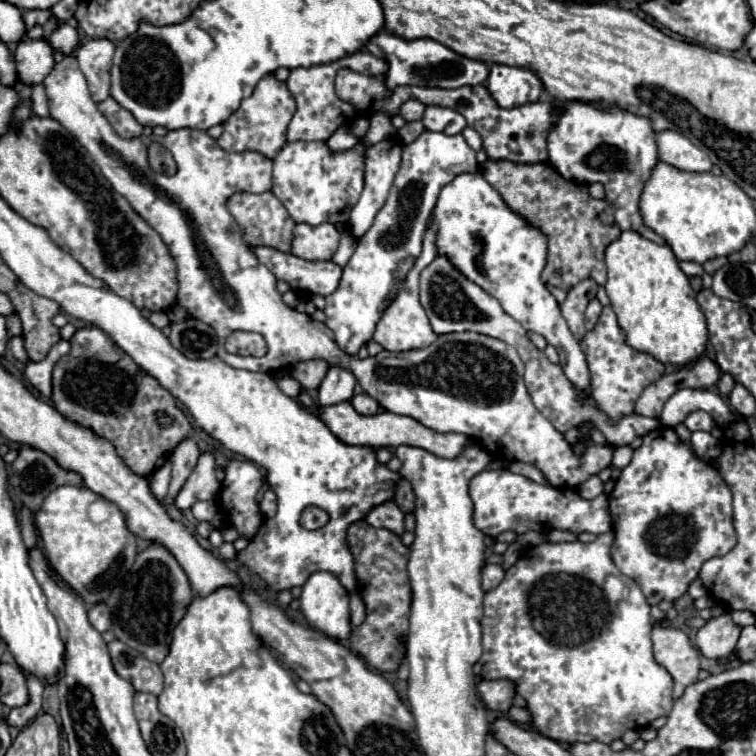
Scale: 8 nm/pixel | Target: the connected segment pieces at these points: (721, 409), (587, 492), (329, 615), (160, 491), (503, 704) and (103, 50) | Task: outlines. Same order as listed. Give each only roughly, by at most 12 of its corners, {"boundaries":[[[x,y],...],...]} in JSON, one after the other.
{"boundaries":[[[681,389],[665,403],[659,423],[675,427],[689,413],[709,411],[723,429],[735,413],[717,393]],[[591,475],[577,487],[583,499],[595,499],[603,493],[599,475]],[[335,575],[303,585],[307,623],[331,639],[351,633],[349,593]],[[171,461],[149,477],[149,489],[157,501],[165,497],[171,481]],[[509,681],[477,683],[483,703],[507,713],[515,687]],[[89,39],[75,51],[95,103],[109,97],[113,43]]]}

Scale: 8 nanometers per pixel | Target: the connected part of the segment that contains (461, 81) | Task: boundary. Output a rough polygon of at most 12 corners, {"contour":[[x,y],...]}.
{"contour":[[381,31],[367,51],[387,85],[457,89],[489,67],[433,39]]}

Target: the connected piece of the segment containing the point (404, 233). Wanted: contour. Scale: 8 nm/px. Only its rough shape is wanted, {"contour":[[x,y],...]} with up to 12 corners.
{"contour":[[423,131],[357,241],[325,325],[357,355],[421,255],[441,189],[479,171]]}

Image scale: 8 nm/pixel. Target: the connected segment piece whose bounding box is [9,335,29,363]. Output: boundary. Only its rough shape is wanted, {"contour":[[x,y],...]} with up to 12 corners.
{"contour":[[19,335],[11,337],[9,349],[21,363],[29,361]]}

